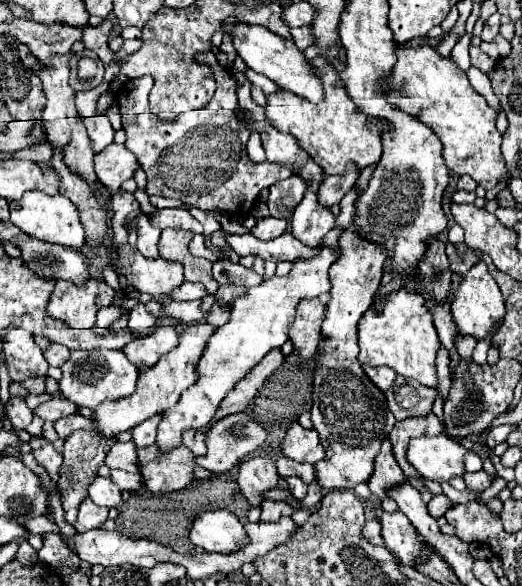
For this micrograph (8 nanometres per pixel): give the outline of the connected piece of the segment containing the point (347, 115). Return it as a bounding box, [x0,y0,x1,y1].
[266,66,392,176]

